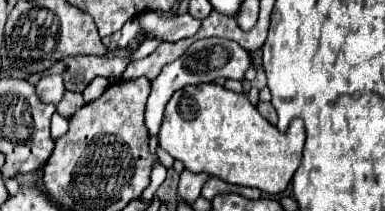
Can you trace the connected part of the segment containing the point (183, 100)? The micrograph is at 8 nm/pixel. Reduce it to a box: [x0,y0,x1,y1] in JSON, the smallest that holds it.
[159,84,305,194]

